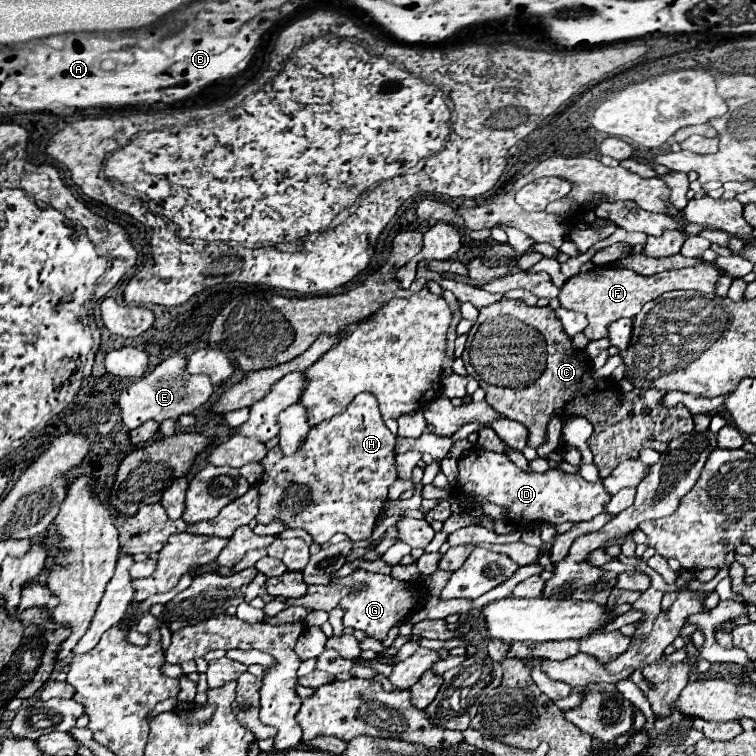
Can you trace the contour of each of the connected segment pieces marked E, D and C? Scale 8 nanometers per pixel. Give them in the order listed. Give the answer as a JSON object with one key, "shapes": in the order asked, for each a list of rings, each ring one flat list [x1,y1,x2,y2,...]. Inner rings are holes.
{"shapes":[[[170,357,162,361,152,373,144,375,140,381,132,383,128,389,122,391,120,395,120,411,122,411,122,423,128,429,136,429,148,419,154,419,158,423,172,419,178,421,182,415,194,413,200,409,210,395,214,393,214,387,210,383,210,377,200,375,190,375,186,373,186,357]],[[474,447,470,453,458,459,458,491,470,499,486,497,496,505,508,507,508,519,514,525,528,527,532,523,558,525,564,521,590,521,604,513,604,505,610,501,602,483,588,483,580,475,568,475,558,469,548,473,524,473,506,455,498,455,486,449]],[[502,299,498,303,482,307,476,325,473,325,468,333,462,359,466,363,466,371,470,377,474,377,480,383,488,383,488,385,480,385,486,391,488,405,492,405,500,415,526,425,526,429,530,431,528,445,534,449,538,449,546,441,546,427,552,415,560,415,562,419,582,415,584,419,588,419,594,425,594,435,588,439,588,447,594,453,594,465,598,467,600,479,610,475,612,469,622,461,636,459,640,449,650,447,662,453,666,451,672,439,684,433,692,433,694,429,692,415,684,405,674,405,674,407,662,405,666,391,634,389,630,393,622,393,618,387,608,387,608,379,592,377,590,359,586,357,584,351,572,347,572,339,562,329,552,307,528,307,524,301,512,301,512,299]]]}

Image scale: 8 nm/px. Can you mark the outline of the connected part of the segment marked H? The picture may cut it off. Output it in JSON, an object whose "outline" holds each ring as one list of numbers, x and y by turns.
{"outline":[[360,393,342,415,312,427,306,441,294,455,284,455,280,447,268,451,268,455,262,459,264,475,258,483,260,511,256,521,270,523,272,519,280,519,290,529,308,531,320,545,328,543,336,533,344,533,352,541,368,539,384,507,384,501,388,499,388,487,398,479,394,465,394,445,396,437,382,421,376,397,370,393]]}

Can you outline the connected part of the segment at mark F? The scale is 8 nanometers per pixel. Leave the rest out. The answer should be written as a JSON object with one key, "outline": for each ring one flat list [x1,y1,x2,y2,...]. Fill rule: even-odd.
{"outline":[[620,265,614,267,594,267,588,273,574,275,566,279,558,299,560,305,570,311,580,311,588,319,588,327,584,329,584,335,588,339,602,339,608,337,608,325,620,317,634,317,640,313,642,305,648,301,654,301,666,291,674,289,692,289,702,293,714,293,714,283,718,279,718,271,714,265,694,265,686,269,672,269,656,275,640,275,634,271,626,271],[712,289,712,291,706,291]]}

